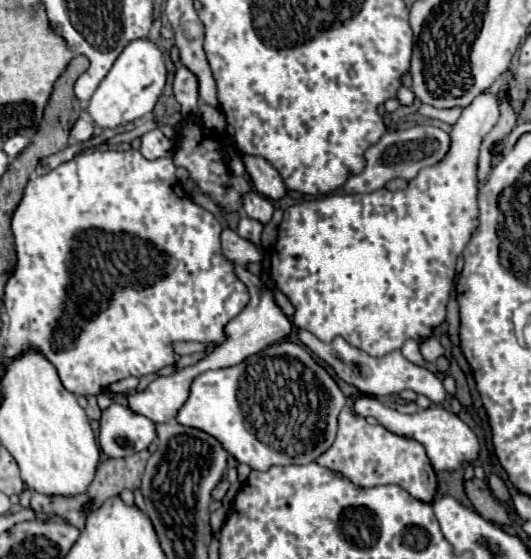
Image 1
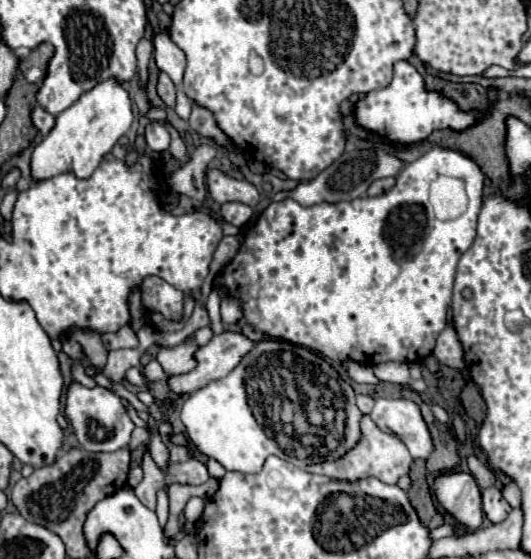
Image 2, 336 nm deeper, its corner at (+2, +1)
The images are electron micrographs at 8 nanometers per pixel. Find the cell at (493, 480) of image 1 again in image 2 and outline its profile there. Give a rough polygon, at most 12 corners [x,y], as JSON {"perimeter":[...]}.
{"perimeter":[[475,456],[467,460],[469,472],[477,486],[491,488],[495,484],[493,470]]}

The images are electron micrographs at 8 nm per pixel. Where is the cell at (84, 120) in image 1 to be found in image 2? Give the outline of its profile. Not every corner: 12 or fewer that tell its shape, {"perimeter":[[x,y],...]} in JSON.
{"perimeter":[[41,106],[33,110],[33,124],[41,136],[53,130],[55,116]]}

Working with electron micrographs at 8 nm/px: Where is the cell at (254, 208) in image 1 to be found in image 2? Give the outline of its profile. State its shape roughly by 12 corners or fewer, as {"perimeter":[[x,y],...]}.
{"perimeter":[[209,170],[211,198],[219,204],[255,206],[257,188],[247,180]]}

